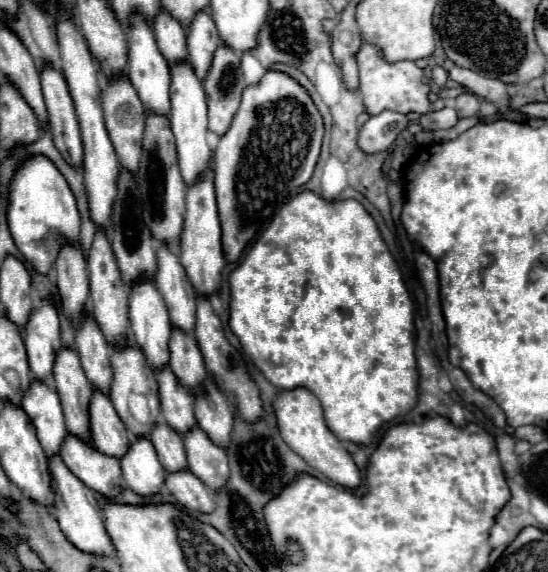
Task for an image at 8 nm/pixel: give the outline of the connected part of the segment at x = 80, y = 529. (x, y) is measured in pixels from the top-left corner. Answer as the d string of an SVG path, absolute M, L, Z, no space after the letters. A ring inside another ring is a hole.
M60 456L50 458L50 472L52 472L52 490L54 490L54 504L56 504L54 516L60 524L62 534L82 552L88 552L94 556L114 556L116 550L106 532L96 494L90 488L86 488L74 474L70 474L70 470L66 468Z

